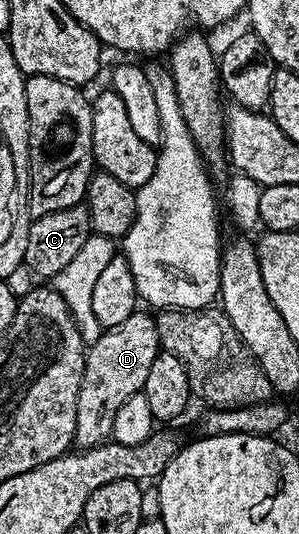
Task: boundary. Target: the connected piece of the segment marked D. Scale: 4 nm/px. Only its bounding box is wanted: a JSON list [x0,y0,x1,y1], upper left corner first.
[73,310,160,449]

